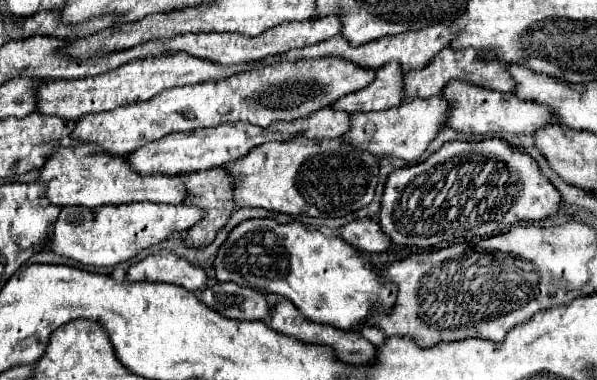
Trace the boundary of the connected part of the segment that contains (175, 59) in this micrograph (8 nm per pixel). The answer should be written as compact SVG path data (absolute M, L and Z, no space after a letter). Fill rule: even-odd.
M182 51L180 53L162 53L162 55L146 57L146 59L132 59L130 63L124 63L122 67L116 67L102 75L72 79L72 81L42 83L42 87L38 87L34 93L36 111L76 121L88 113L112 111L116 107L150 101L154 95L162 93L166 89L172 89L172 87L218 81L218 79L226 79L228 75L234 75L234 73L250 71L252 67L254 67L254 63L242 63L238 67L222 67L218 63L208 63L208 59L198 59L194 55L186 55Z

